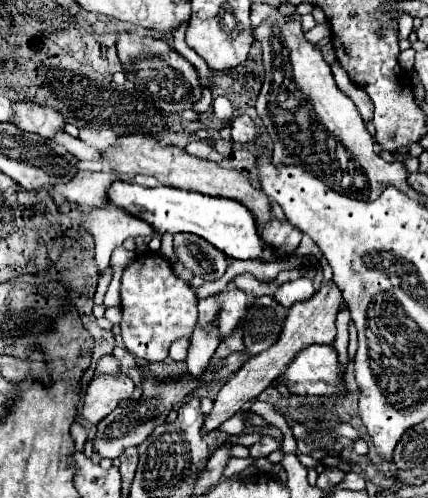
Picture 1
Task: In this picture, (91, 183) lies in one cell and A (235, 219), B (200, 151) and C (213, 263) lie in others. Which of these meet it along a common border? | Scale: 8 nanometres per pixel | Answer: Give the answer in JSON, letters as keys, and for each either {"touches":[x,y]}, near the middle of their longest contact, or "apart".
{"A":{"touches":[110,187]},"B":"apart","C":"apart"}

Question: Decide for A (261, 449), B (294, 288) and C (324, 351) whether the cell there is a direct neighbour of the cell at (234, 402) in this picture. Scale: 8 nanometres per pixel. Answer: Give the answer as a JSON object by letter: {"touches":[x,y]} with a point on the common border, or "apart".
{"A":"apart","B":{"touches":[302,301]},"C":{"touches":[300,351]}}

